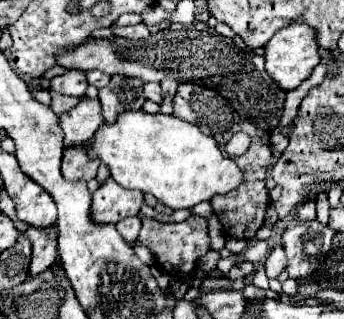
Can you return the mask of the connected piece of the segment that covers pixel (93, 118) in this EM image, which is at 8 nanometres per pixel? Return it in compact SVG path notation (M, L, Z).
M82 96L82 100L68 112L64 112L60 118L60 128L64 132L64 144L74 146L88 142L100 124L104 122L102 110L100 110L100 100Z

